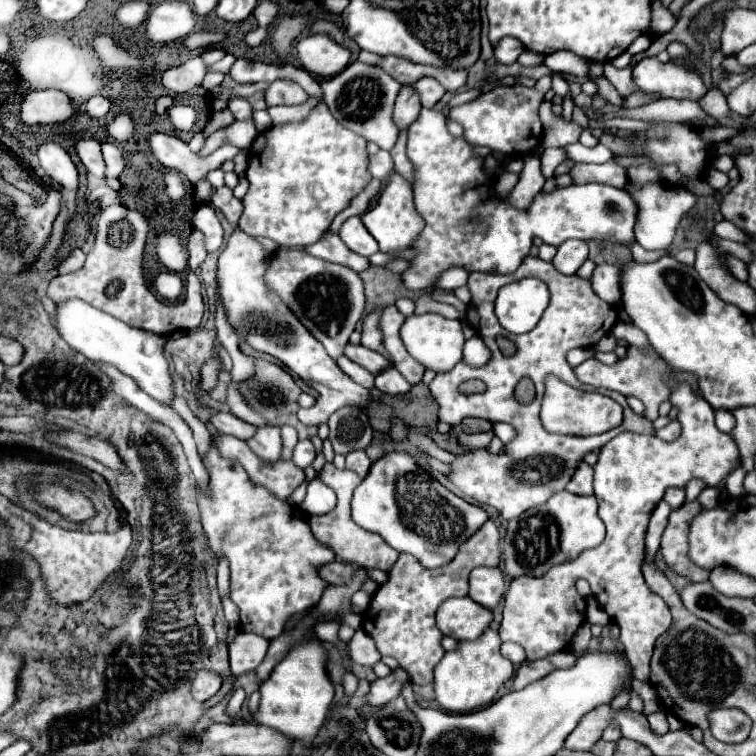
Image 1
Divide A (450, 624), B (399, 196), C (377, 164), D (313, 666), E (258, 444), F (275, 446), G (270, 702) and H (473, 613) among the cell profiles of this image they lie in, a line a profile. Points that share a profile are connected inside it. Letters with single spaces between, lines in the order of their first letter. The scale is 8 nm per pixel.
A H
B
C
D G
E F

